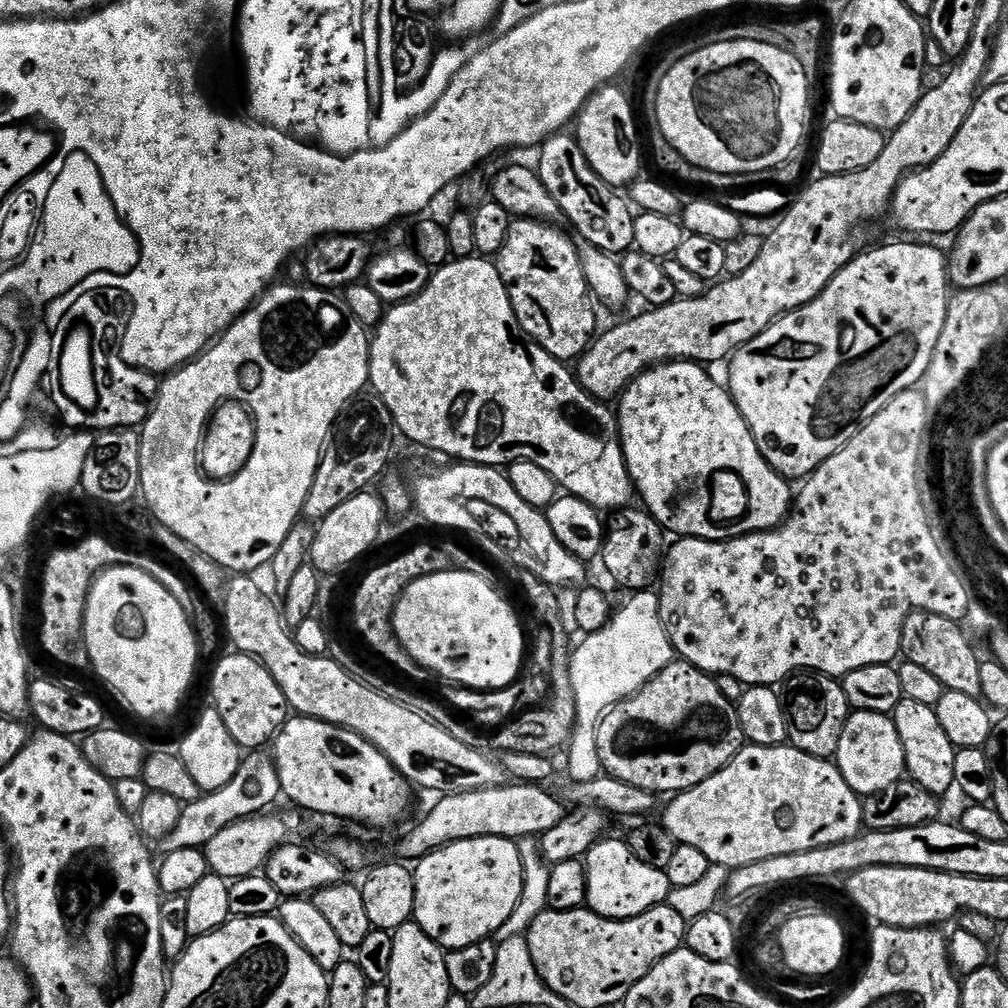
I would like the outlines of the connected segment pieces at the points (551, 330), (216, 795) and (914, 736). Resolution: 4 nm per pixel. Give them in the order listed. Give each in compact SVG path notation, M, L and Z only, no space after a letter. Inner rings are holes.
M516 218L508 227L508 237L494 263L508 288L522 330L546 354L565 362L579 360L597 335L598 327L577 245L572 245L551 223Z
M252 750L247 753L241 759L240 762L240 769L238 770L238 774L234 774L234 778L230 778L230 782L226 782L226 786L222 786L217 792L206 792L200 795L194 802L190 802L189 804L183 805L180 810L180 817L178 818L177 825L174 826L174 830L170 832L166 836L166 838L162 838L158 841L158 848L161 848L161 853L167 854L169 852L173 852L174 850L190 850L191 848L198 848L203 850L206 845L210 842L210 838L214 838L214 834L218 834L221 830L226 830L226 826L230 826L234 822L238 822L239 820L247 820L250 816L259 816L261 814L267 813L269 811L268 808L271 806L272 803L275 802L276 799L281 799L282 793L280 790L280 779L278 778L278 770L276 769L276 761L273 759L271 755L267 756L267 751L264 750Z
M903 699L890 715L898 730L898 738L902 738L907 779L937 798L943 797L943 792L953 791L956 783L954 758L958 750L950 738L946 738L946 730L942 730L942 722L938 722L935 708L922 706L922 702Z

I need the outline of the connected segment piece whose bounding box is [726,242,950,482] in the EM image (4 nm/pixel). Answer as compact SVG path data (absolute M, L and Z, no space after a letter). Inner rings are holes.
M916 242L920 244L884 244L881 248L872 248L861 251L850 263L844 267L836 277L826 286L826 290L822 290L822 294L818 294L818 298L814 298L806 306L794 309L793 312L788 312L781 316L778 320L773 320L772 324L762 334L758 334L758 338L754 338L750 342L743 344L740 349L732 353L727 361L728 380L726 379L726 387L732 394L732 400L738 406L738 410L742 414L742 418L746 418L746 426L750 426L750 434L754 434L754 442L758 442L758 450L766 458L766 462L776 472L779 472L785 480L789 482L800 482L812 475L812 472L822 462L826 462L826 458L830 458L838 450L842 450L842 446L846 446L854 438L854 434L858 434L858 430L862 430L862 426L866 426L866 422L870 422L870 418L874 418L874 414L878 414L878 410L882 410L894 398L898 398L898 394L915 389L917 385L923 381L926 370L930 366L930 358L934 358L934 346L938 346L938 338L942 334L942 326L946 326L946 310L948 309L948 301L950 299L950 281L948 278L948 257L942 251L939 252L936 248L931 248L931 243Z

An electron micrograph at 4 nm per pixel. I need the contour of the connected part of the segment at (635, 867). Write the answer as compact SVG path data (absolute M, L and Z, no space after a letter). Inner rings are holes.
M608 839L599 840L587 856L583 857L588 891L587 907L607 920L629 920L665 903L673 889L672 883L668 881L667 871L646 866L646 862L638 862L638 858L634 858L630 846L623 839Z

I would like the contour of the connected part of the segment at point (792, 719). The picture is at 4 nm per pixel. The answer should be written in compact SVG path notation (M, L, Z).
M796 674L787 681L788 696L783 697L788 717L787 743L811 756L835 757L838 738L846 726L850 709L839 679L819 674Z

